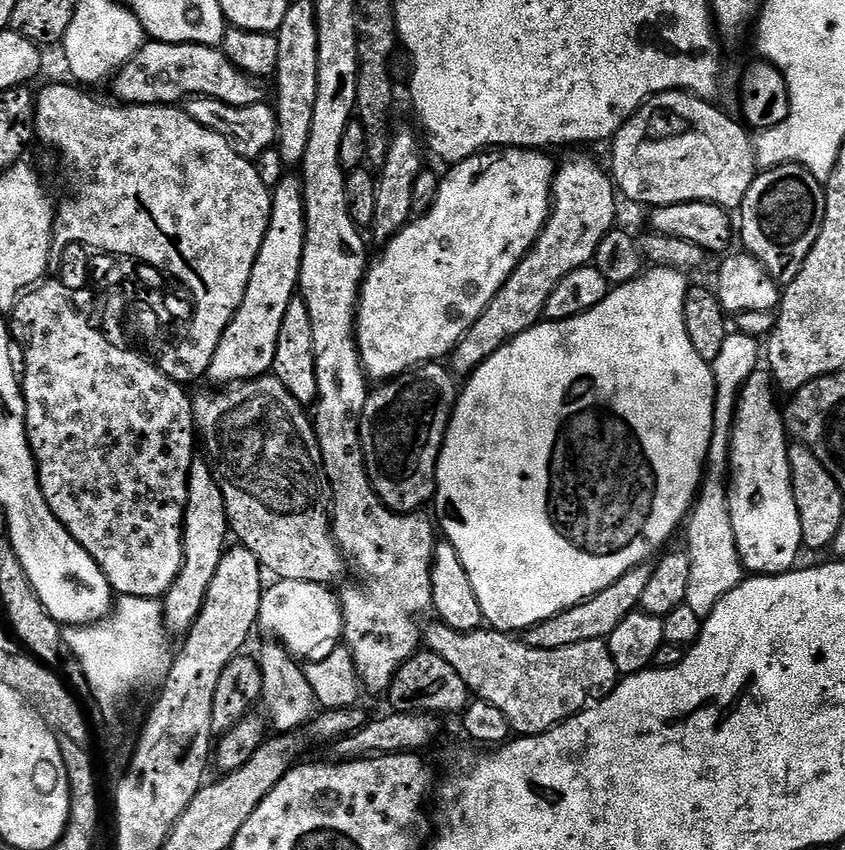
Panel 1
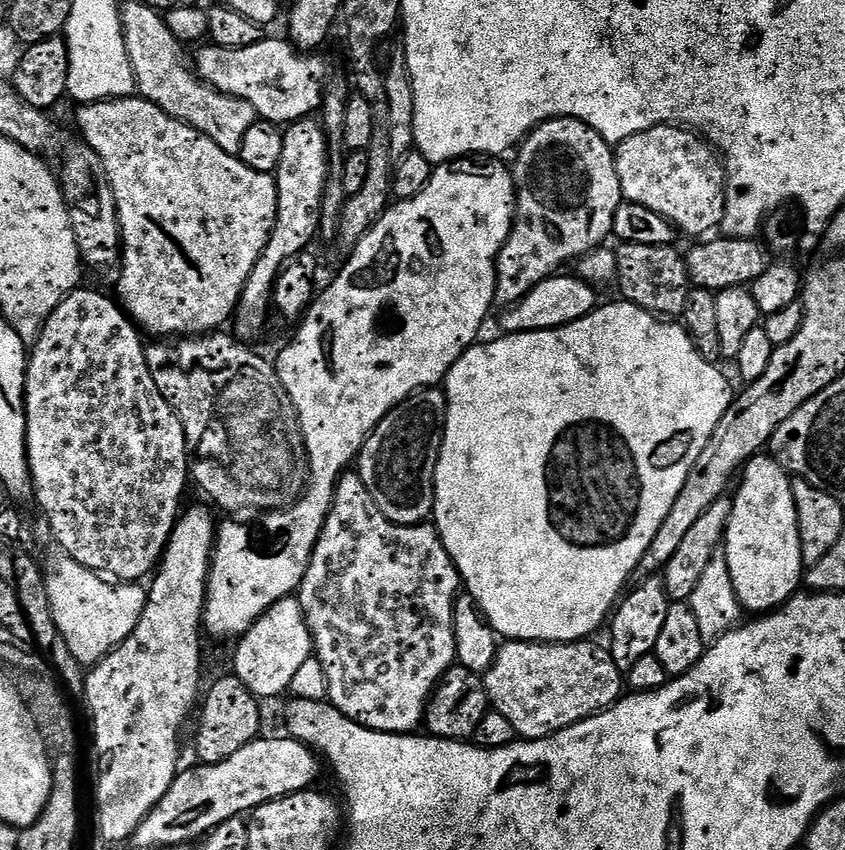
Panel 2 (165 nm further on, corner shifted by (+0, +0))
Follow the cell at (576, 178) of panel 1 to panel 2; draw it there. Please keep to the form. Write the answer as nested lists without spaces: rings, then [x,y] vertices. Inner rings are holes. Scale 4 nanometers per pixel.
[[[562,118],[540,124],[519,145],[520,157],[514,164],[516,182],[516,218],[512,232],[496,259],[496,300],[504,306],[511,306],[517,300],[526,298],[538,282],[549,280],[561,271],[563,264],[579,261],[587,252],[594,251],[612,236],[614,214],[622,202],[616,153],[590,126],[581,120]]]

